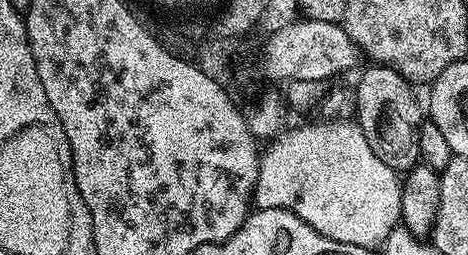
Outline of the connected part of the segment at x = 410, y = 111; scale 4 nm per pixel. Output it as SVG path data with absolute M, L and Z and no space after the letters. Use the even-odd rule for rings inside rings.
M372 64L369 67L361 74L356 84L355 119L370 148L374 148L374 156L378 156L378 160L382 160L382 164L392 170L407 172L420 162L418 132L422 121L421 103L419 106L408 80L391 66Z

